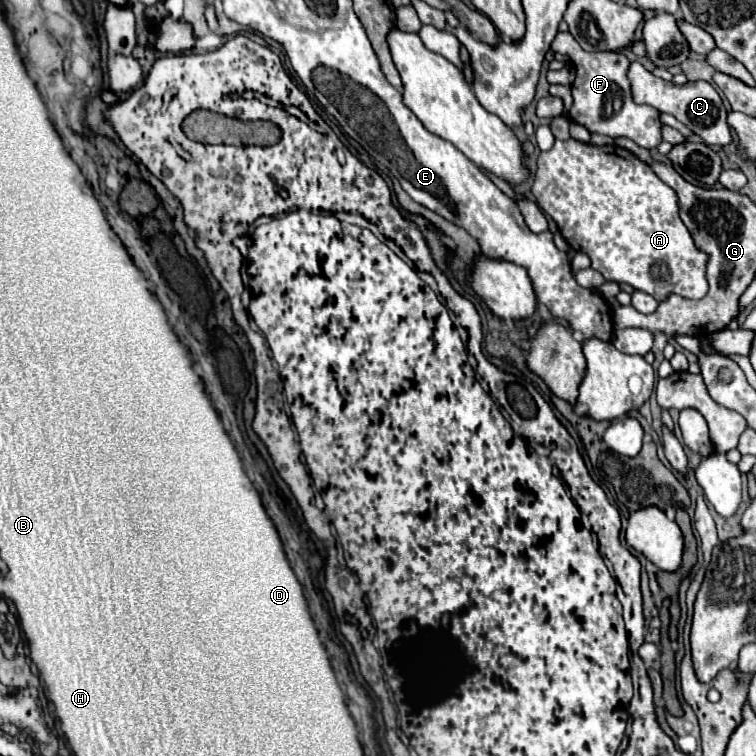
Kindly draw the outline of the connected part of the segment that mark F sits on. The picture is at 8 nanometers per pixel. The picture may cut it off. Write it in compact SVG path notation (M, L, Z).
M559 32L551 44L555 53L567 54L577 70L577 78L571 86L573 106L587 110L587 130L591 134L605 134L611 138L629 138L641 148L657 148L661 144L661 112L651 106L639 106L631 96L631 82L627 78L627 68L631 62L625 54L617 52L585 52L569 32Z

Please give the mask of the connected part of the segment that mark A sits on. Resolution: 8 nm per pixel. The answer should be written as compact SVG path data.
M573 138L555 140L549 152L541 152L537 160L535 182L531 188L541 210L549 214L571 248L591 258L591 268L603 274L605 280L631 284L635 290L651 294L657 302L669 294L685 298L703 298L707 294L705 264L707 254L699 252L691 234L679 218L675 192L655 176L649 164L641 162L629 150L619 146L593 146Z

